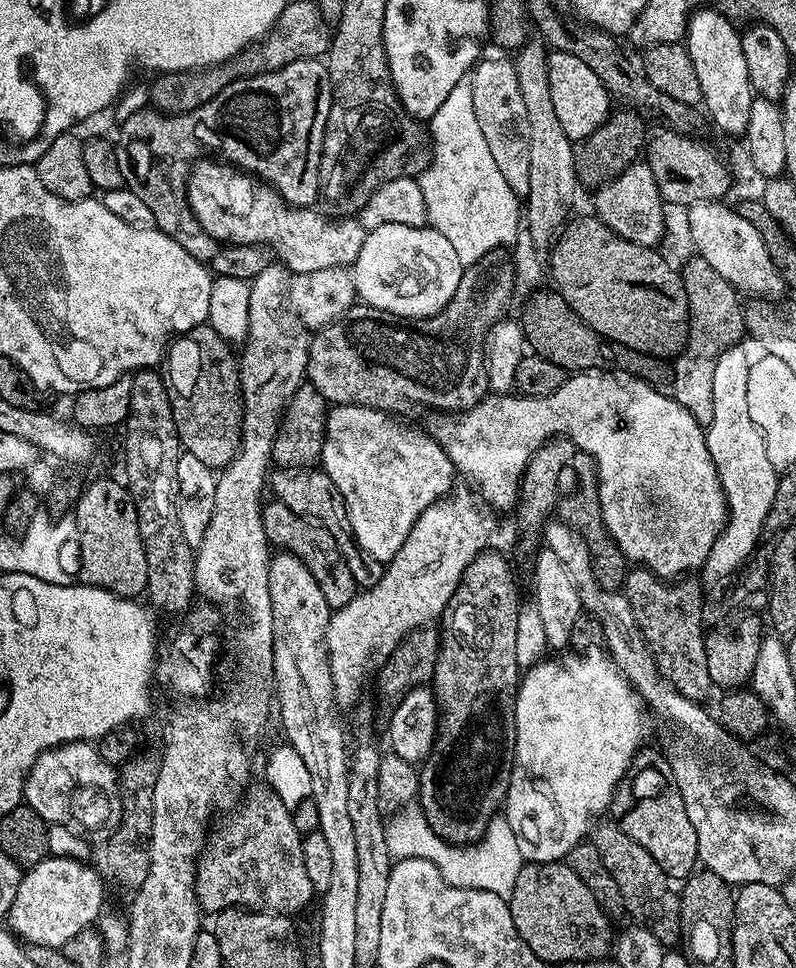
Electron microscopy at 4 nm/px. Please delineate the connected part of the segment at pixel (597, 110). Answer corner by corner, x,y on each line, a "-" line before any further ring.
549,51
548,81
550,102
554,102
554,115
562,126
562,134
566,134
568,140
573,142
584,140
610,118
613,101
609,97
606,86
600,81
598,74
594,74
594,70
586,66
586,62
574,58
574,54

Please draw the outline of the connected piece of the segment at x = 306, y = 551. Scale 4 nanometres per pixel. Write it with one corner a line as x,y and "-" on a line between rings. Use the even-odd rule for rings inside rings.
273,499
271,503
265,503
262,508
264,533
269,545
276,550
291,552
293,556
299,556
304,561
304,565
308,567
310,574
314,574
322,595
326,597
326,602
333,610
346,606
346,602
350,602
356,596
358,585
350,566
346,566
346,562
340,557
340,551
330,530
306,516
294,514
294,510
290,510
290,506
286,506
280,500

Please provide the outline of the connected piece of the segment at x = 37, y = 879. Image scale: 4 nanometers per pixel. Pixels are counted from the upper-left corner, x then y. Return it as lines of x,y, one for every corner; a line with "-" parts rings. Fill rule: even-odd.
47,855
43,860
38,861
38,863
31,865
21,875
20,885
18,886
18,894
14,894
14,902
10,906
8,915
6,917
7,927
10,929
13,936
19,938
25,945
33,944
34,946
50,946
51,948
63,949
66,942
70,942
70,938
74,938
74,934
78,934
78,930
83,928
93,927
99,921
102,913
105,911
106,905
104,905
104,896
106,897
106,883
104,877
99,871
94,867
91,868
90,865
84,864
83,859
77,858
75,856
54,856

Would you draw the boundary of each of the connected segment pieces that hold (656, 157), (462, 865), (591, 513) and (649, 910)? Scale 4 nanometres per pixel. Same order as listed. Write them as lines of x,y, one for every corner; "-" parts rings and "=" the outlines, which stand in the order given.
663,130
646,144
646,162
658,182
661,200
672,204
691,206
703,200
723,201
732,176
724,165
724,160
704,140
696,140
695,135
=
410,806
397,811
385,825
387,830
387,849
394,860
418,857
434,863
448,885
459,888
486,890
490,894
507,897
514,890
514,881
526,863
524,855
518,850
518,838
511,829
505,815
492,817
484,831
483,838
471,846
448,844
426,822
417,807
=
577,451
576,457
572,459
571,471
580,472
576,476
576,489
572,493
561,495
558,501
558,518
570,530
574,530
582,536
582,542
586,542
592,569
596,571
598,582
602,590
619,592
623,589
626,575
626,561
622,550
618,550
618,544
606,530
606,522
602,522
602,508
598,502
598,486
596,485
596,473
593,471
592,459
585,452
=
615,822
607,823
597,823
591,829
590,842
598,854
602,854
606,870
610,870
610,875
618,882
625,913
632,915
631,919
635,923
650,930
650,934
654,934
654,938
658,938
664,945
675,945
672,943
682,936
682,921
680,898
677,889
672,889
673,881
662,870
662,866
658,866
658,862
654,862
654,858
650,858
650,854
646,854
646,850
642,850
642,846
638,846
630,834
626,834
626,830
622,830

